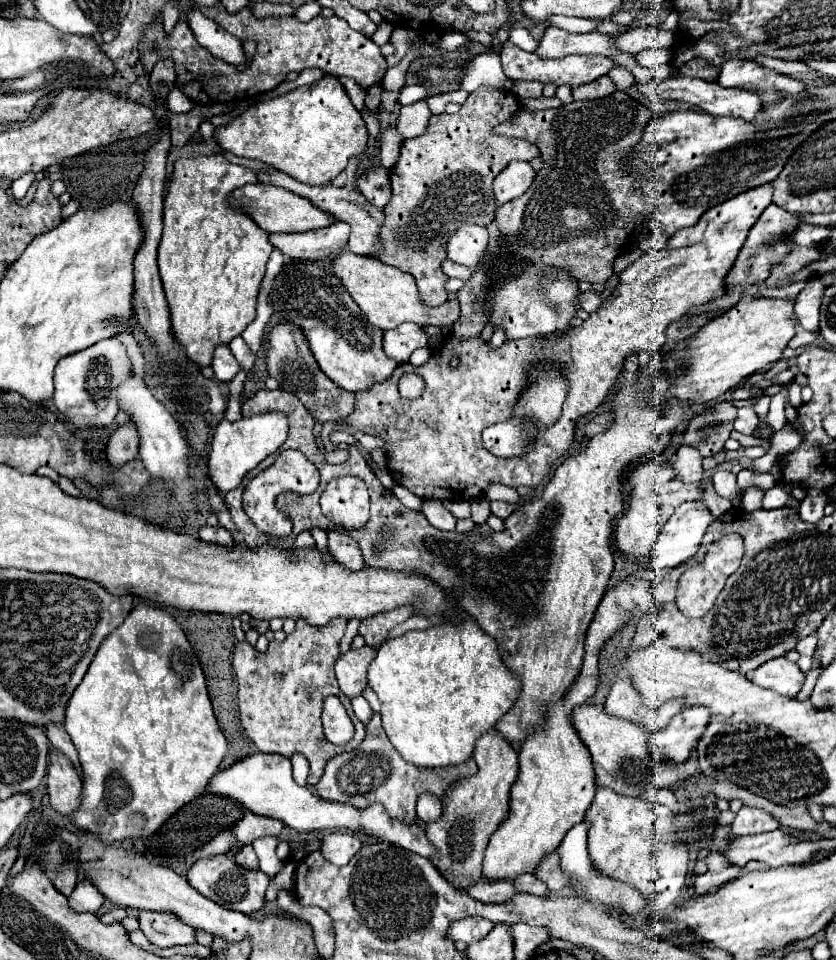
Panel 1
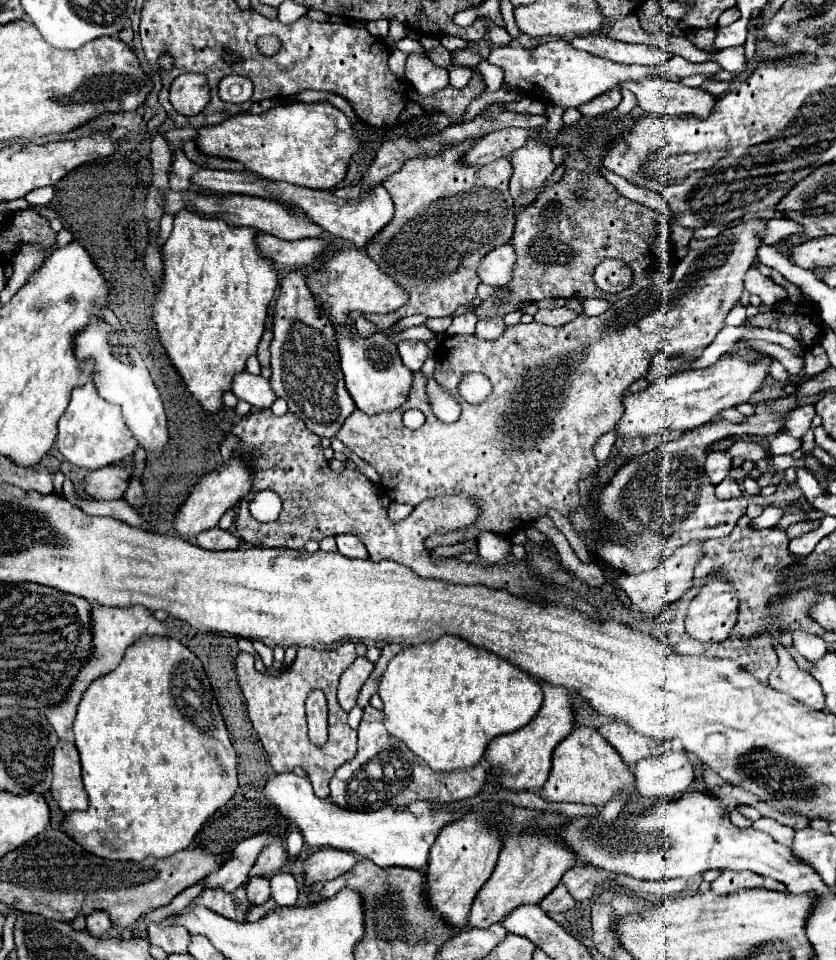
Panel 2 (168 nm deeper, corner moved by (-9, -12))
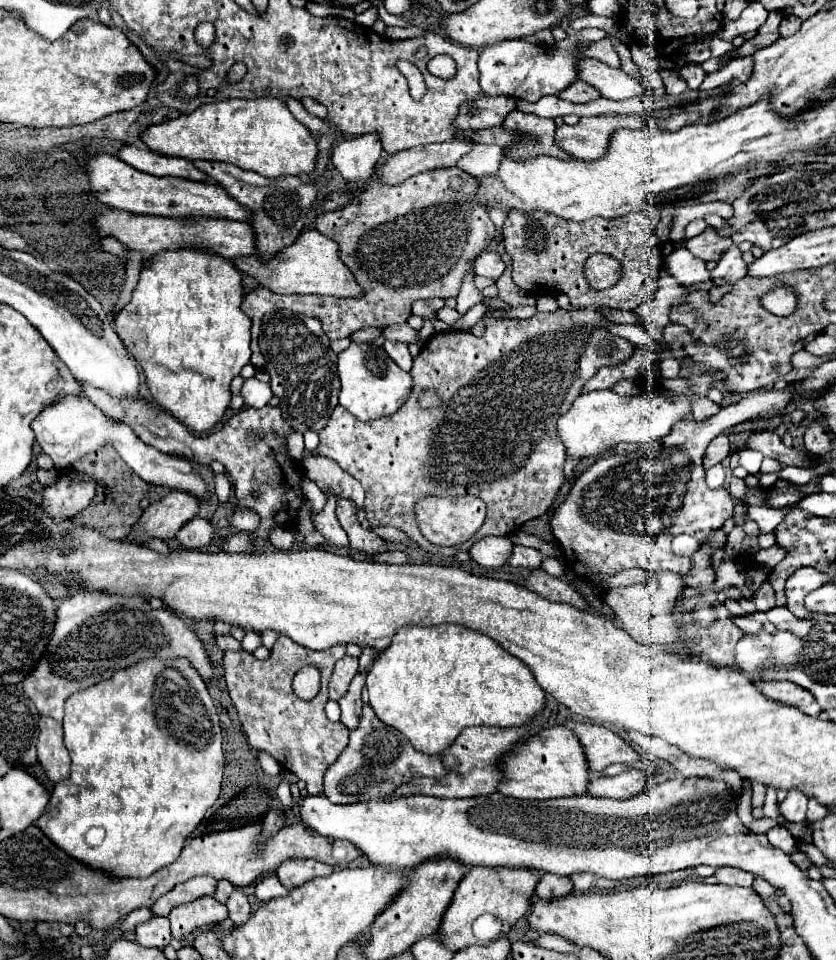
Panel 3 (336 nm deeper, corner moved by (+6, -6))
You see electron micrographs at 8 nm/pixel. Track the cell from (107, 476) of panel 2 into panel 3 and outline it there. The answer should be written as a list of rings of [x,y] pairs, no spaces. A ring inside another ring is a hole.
[[[61,476],[53,486],[47,486],[43,490],[41,508],[49,514],[55,522],[63,522],[65,518],[73,518],[83,508],[89,506],[89,502],[95,496],[95,482],[87,480],[87,476]]]

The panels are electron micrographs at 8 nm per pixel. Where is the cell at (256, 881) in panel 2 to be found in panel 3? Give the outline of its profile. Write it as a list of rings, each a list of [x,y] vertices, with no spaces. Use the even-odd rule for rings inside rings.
[[[233,890],[225,906],[229,910],[229,918],[233,920],[233,926],[243,926],[251,918],[251,906],[243,890]]]

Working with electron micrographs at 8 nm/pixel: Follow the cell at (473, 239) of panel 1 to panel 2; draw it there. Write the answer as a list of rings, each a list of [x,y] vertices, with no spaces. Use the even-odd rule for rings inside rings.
[[[502,244],[494,250],[490,250],[486,256],[476,266],[476,274],[480,282],[490,284],[490,286],[500,286],[506,284],[512,276],[512,266],[514,266],[514,250],[510,244]]]

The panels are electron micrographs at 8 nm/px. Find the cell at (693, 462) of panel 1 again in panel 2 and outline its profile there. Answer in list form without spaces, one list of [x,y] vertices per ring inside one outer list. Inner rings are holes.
[[[708,452],[704,470],[706,470],[706,476],[710,478],[710,482],[720,484],[728,476],[728,472],[732,468],[730,464],[732,464],[732,458],[728,458],[724,452]]]

